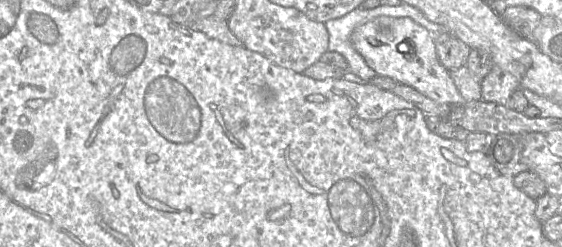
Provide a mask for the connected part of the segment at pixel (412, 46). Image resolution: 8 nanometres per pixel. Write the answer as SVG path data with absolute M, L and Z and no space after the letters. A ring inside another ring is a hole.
M379 16L357 27L351 35L356 51L378 75L390 77L444 104L464 105L466 102L440 63L433 35L408 17Z

